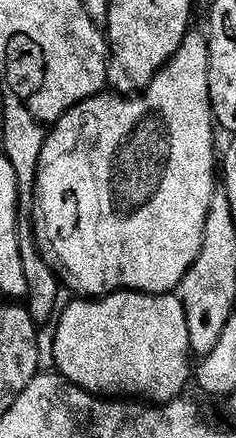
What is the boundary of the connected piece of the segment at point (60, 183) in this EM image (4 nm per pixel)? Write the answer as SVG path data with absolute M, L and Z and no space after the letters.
M191 30L183 38L181 48L172 60L159 70L144 92L130 98L125 94L102 94L92 96L82 104L76 104L50 131L39 158L37 185L33 191L31 219L37 249L47 266L59 273L59 280L81 298L100 298L113 292L149 292L153 296L172 293L180 289L181 280L199 258L203 246L203 230L207 226L207 214L211 210L214 192L219 188L219 156L213 153L215 121L209 101L209 37L204 31Z

